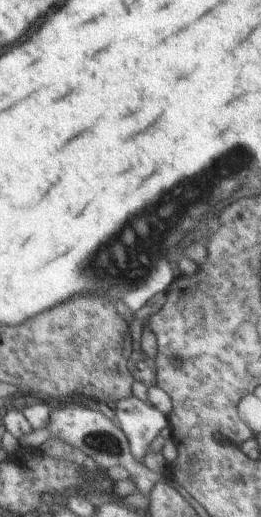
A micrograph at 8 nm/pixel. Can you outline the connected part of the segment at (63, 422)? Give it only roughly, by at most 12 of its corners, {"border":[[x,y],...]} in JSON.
{"border":[[77,404],[51,411],[21,447],[51,439],[82,450],[98,466],[145,470],[117,422]]}

